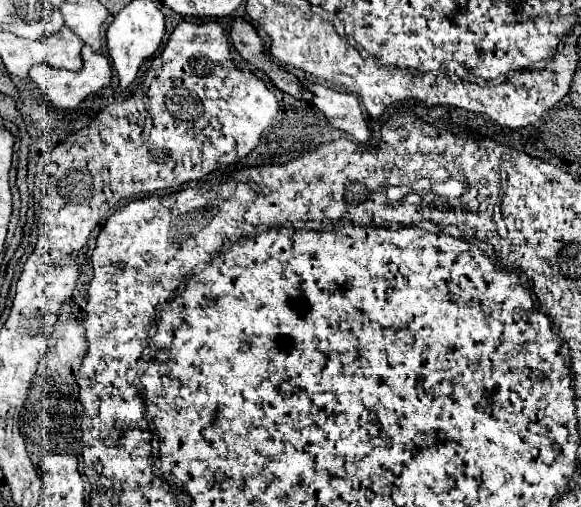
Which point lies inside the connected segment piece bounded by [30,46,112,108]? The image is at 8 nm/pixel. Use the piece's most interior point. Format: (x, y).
(66, 89)

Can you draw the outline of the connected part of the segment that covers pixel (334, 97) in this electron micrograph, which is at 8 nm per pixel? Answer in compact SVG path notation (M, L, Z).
M318 86L312 102L326 116L330 126L350 134L358 142L370 140L372 132L368 128L368 120L364 118L360 102L354 94L344 94L326 86Z

